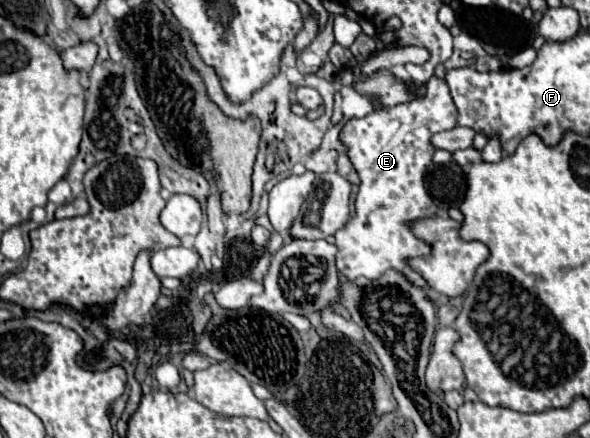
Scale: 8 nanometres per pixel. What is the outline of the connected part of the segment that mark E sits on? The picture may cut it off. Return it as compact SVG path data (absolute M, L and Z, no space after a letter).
M436 76L428 80L428 92L424 98L410 100L406 104L398 104L392 108L378 108L366 114L364 118L352 118L344 124L340 132L340 142L348 148L348 158L360 176L360 190L356 196L356 216L346 224L346 228L334 234L336 248L338 248L336 266L342 276L346 278L364 276L368 280L376 280L384 272L394 268L394 270L400 270L414 286L420 286L424 290L428 288L424 278L408 266L408 258L430 254L430 246L412 234L410 224L420 218L438 216L438 206L432 202L430 194L424 188L424 174L426 174L426 168L432 164L432 154L436 150L430 138L432 134L450 130L454 126L456 126L456 104L452 102L448 84Z

